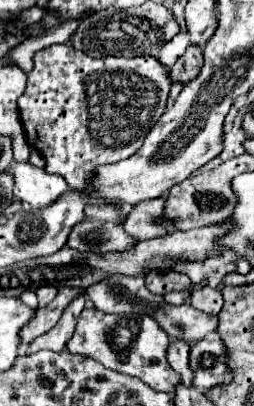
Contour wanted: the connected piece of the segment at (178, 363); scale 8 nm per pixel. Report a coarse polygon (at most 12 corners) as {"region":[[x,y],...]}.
{"region":[[171,340],[167,362],[191,386],[189,370],[189,342]]}

